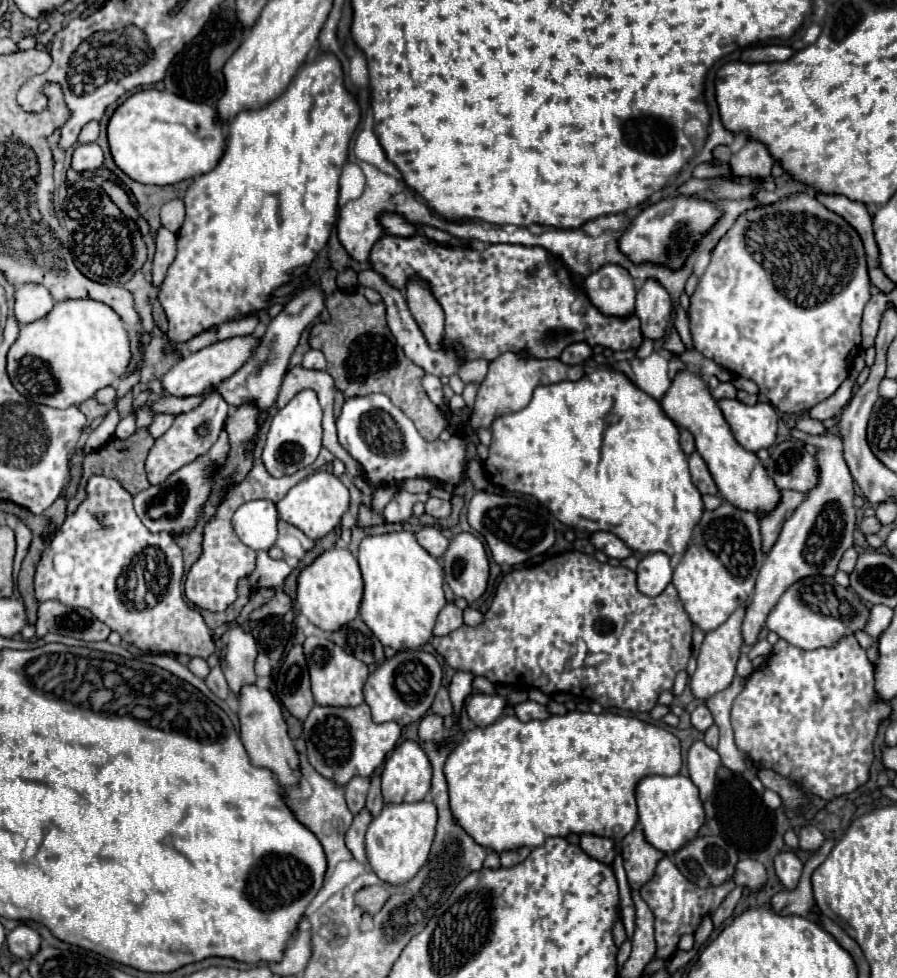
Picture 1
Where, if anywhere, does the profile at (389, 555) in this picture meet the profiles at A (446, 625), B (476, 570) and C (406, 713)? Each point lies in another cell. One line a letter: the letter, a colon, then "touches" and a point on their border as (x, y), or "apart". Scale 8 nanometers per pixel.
A: touches (436, 619)
B: touches (442, 569)
C: touches (409, 649)

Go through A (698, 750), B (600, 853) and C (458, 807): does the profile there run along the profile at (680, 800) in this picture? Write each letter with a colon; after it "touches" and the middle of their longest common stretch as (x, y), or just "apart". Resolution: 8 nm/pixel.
A: touches (696, 787)
B: apart
C: touches (639, 781)

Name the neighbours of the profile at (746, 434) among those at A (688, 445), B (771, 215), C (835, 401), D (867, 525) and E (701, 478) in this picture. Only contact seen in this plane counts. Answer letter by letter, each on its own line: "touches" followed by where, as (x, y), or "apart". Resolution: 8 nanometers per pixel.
A: apart
B: touches (773, 406)
C: apart
D: apart
E: apart

